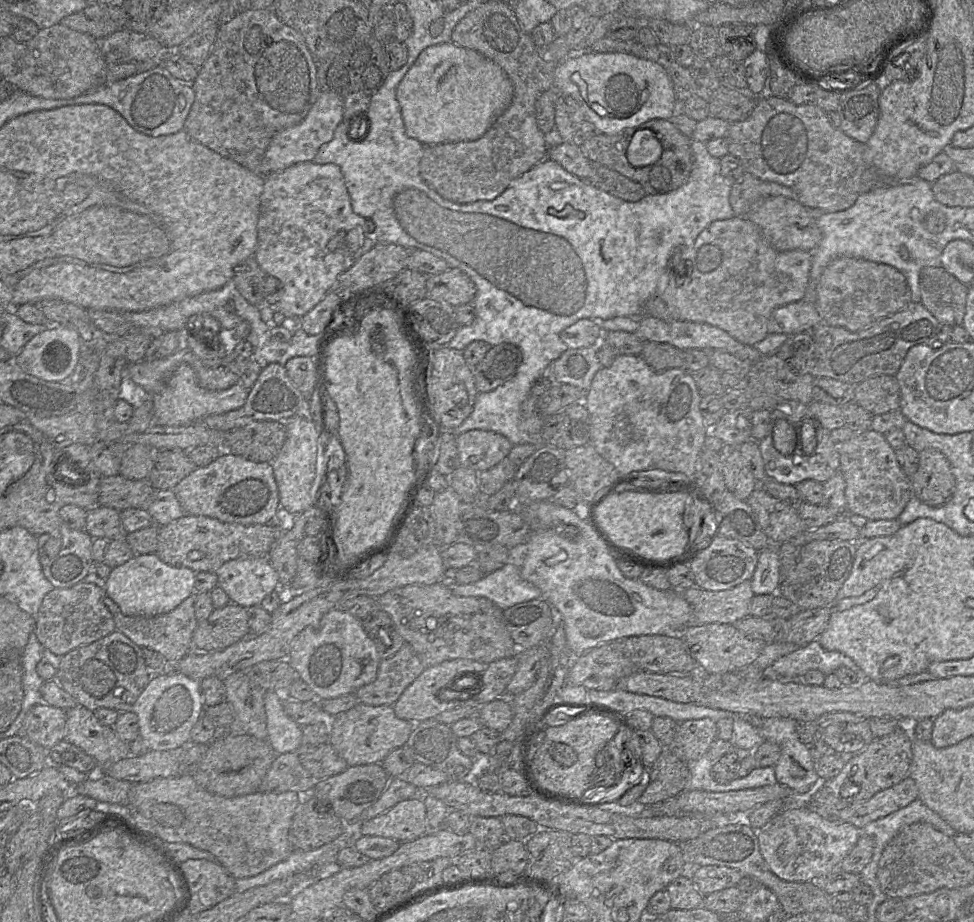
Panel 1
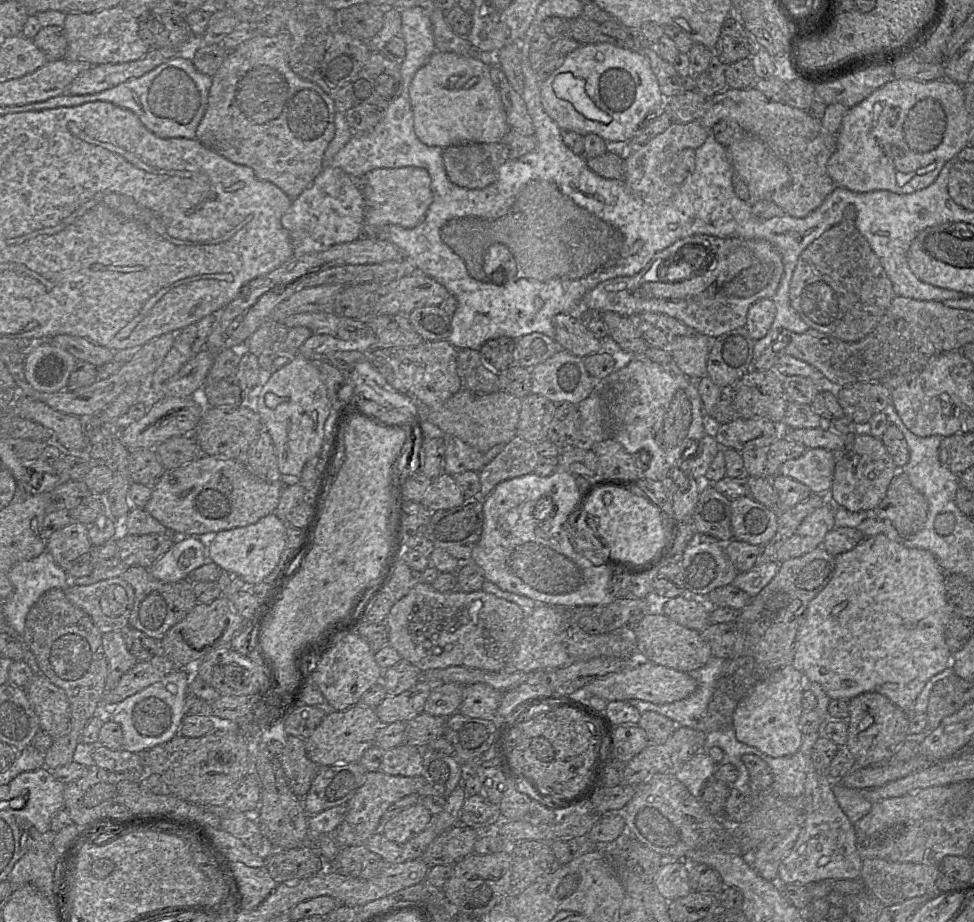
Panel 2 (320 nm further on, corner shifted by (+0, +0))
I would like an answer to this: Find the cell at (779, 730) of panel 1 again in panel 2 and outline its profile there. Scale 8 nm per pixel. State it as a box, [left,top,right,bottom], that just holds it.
[732,664,805,758]

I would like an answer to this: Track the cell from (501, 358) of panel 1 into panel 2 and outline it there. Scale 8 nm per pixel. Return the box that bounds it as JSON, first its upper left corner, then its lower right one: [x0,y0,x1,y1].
[513,332,560,369]

